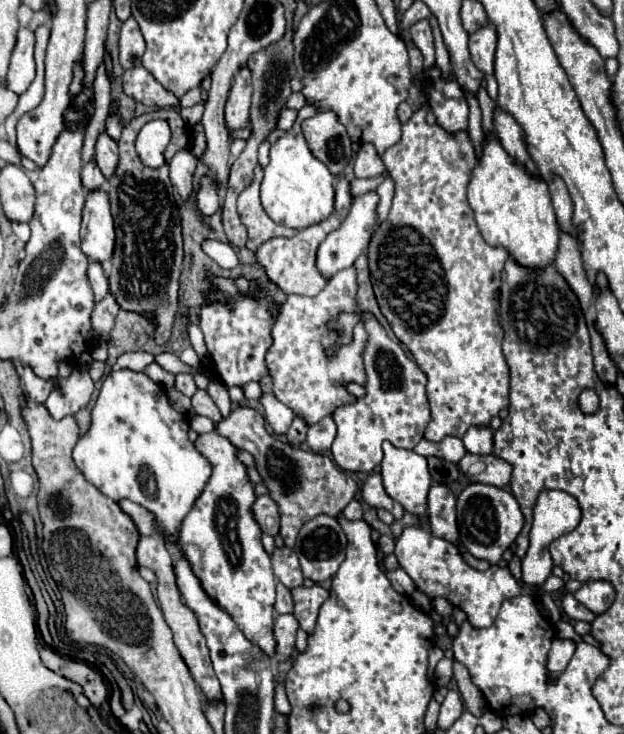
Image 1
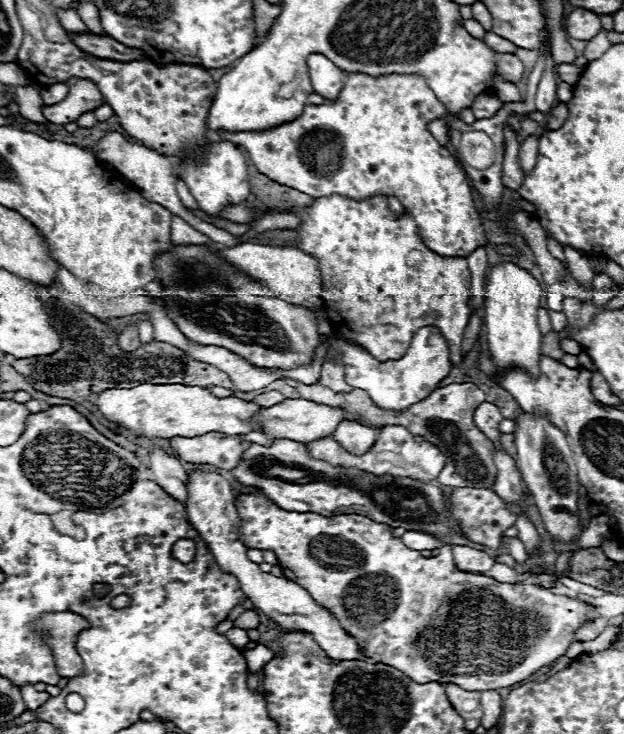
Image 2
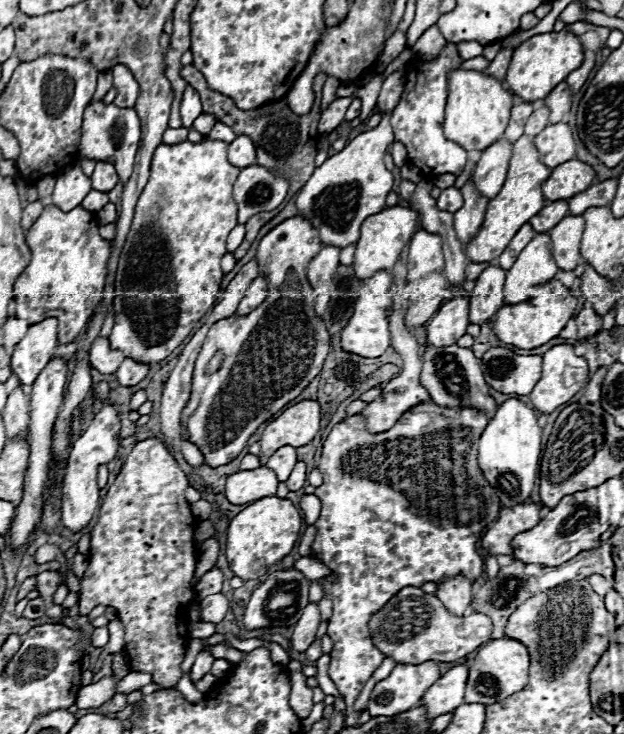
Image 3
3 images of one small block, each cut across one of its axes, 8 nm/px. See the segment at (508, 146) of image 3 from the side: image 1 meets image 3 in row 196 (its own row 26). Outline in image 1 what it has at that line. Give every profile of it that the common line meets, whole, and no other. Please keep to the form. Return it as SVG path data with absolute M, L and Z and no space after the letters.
M492 24L470 34L472 62L484 76L494 74L494 50L496 50L496 28Z

